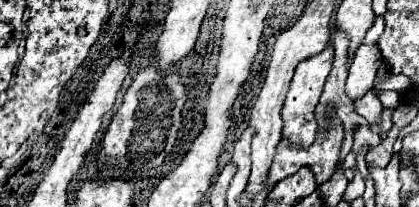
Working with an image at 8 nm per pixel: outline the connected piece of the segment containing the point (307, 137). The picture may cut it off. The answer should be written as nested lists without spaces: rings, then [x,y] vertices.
[[[327,46],[321,54],[305,58],[297,64],[295,68],[295,76],[291,80],[291,88],[287,92],[287,100],[283,106],[283,136],[287,136],[287,140],[291,140],[291,144],[299,144],[299,146],[311,146],[315,136],[317,136],[317,120],[315,120],[315,106],[319,102],[323,84],[331,72],[331,64],[333,64],[333,46]]]

